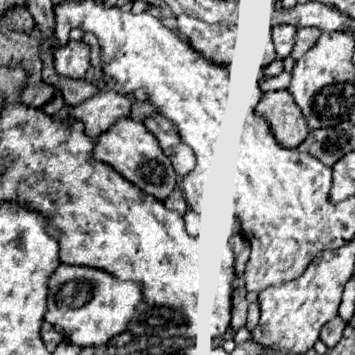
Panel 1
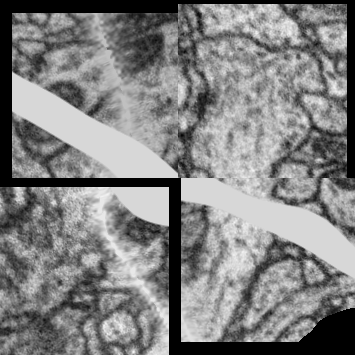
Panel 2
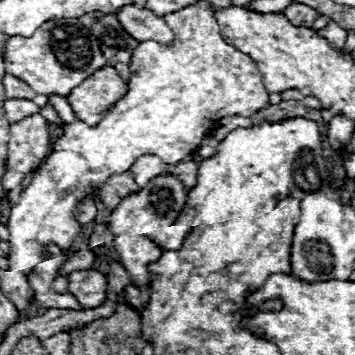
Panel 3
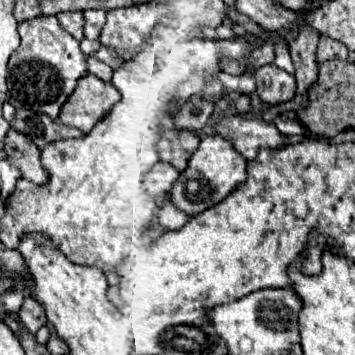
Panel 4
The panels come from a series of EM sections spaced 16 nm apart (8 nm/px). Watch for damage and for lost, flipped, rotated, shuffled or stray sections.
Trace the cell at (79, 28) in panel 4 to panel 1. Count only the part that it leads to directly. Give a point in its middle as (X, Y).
(306, 39)

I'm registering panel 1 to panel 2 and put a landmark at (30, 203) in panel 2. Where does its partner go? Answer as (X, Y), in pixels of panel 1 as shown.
(39, 217)

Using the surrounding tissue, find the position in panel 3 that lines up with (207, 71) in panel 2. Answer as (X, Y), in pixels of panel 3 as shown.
(238, 107)

